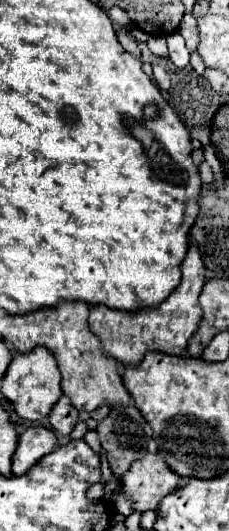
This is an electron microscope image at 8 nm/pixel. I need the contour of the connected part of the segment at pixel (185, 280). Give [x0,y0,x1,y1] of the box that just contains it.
[88,242,206,366]

